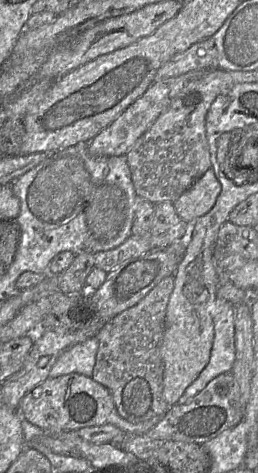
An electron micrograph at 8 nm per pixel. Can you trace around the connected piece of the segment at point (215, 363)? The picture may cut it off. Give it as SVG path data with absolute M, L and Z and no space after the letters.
M222 297L215 300L213 310L214 338L209 362L178 400L185 404L215 377L231 372L235 361L235 307Z

